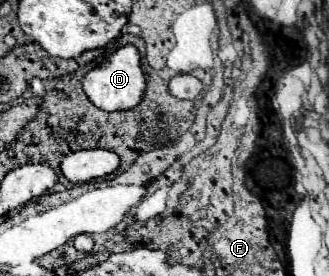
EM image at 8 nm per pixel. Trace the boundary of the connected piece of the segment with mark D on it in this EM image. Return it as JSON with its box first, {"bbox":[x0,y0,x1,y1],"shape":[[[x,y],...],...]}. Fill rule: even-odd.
{"bbox":[84,45,146,111],"shape":[[[124,45],[116,53],[108,57],[108,61],[102,67],[92,69],[84,77],[84,91],[88,99],[102,111],[126,111],[134,109],[144,95],[146,89],[146,79],[140,67],[140,53],[134,45]]]}

